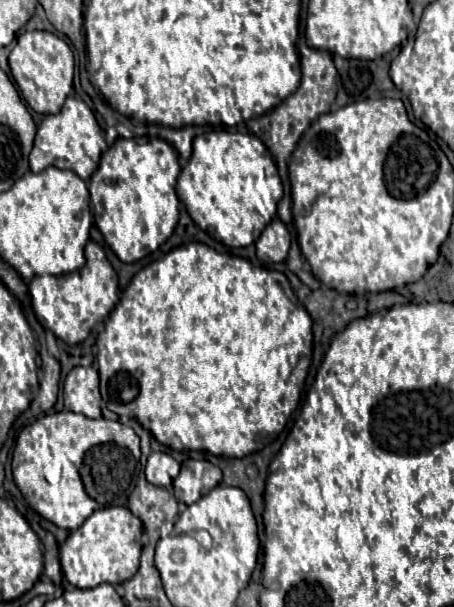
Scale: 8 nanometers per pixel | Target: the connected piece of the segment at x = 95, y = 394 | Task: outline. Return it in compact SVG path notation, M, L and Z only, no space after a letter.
M93 366L73 368L63 382L65 410L83 414L87 418L101 418L99 374Z

